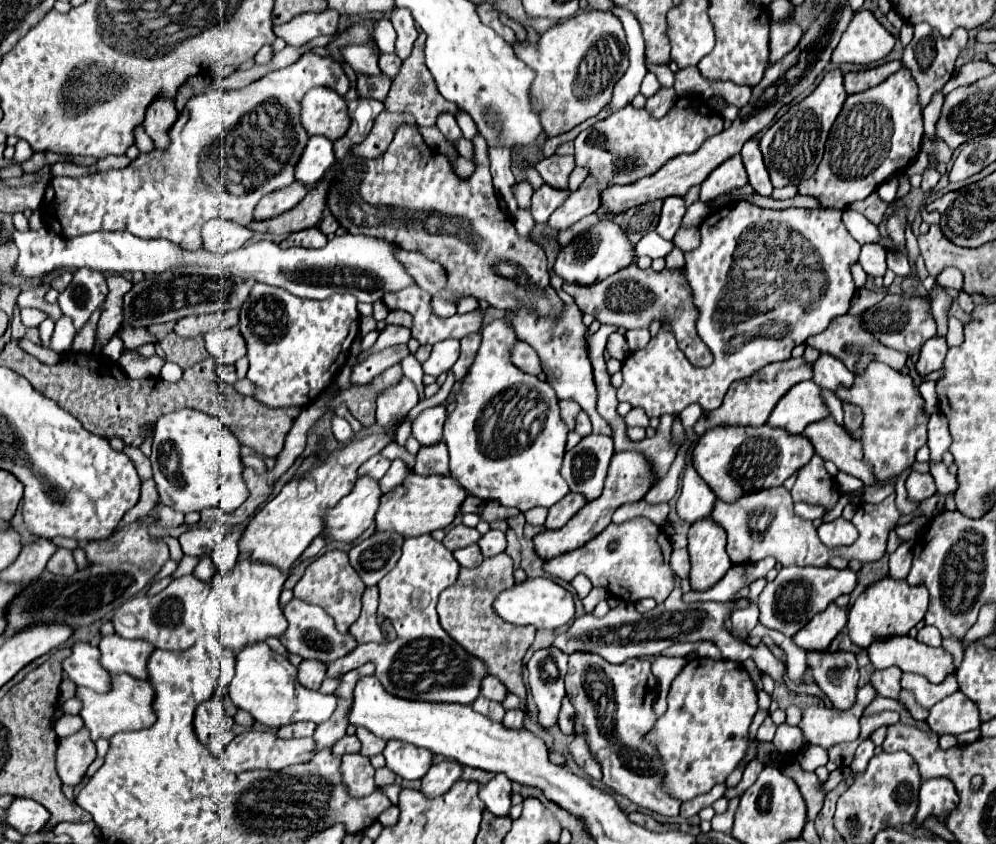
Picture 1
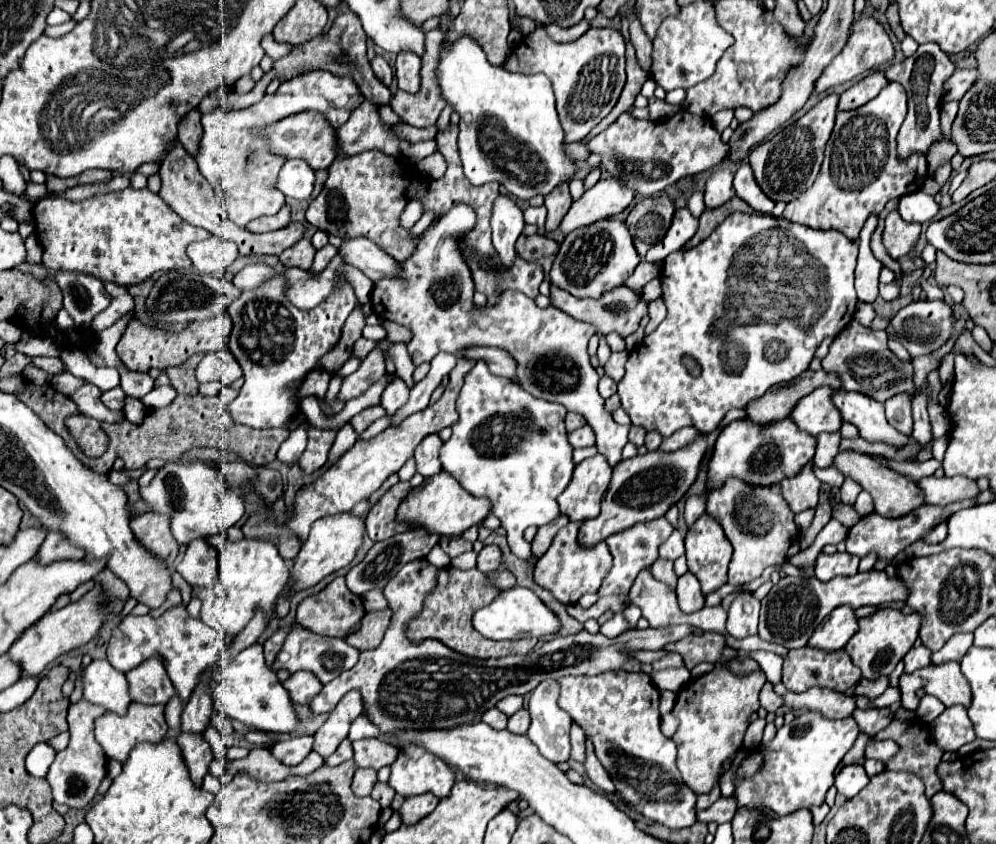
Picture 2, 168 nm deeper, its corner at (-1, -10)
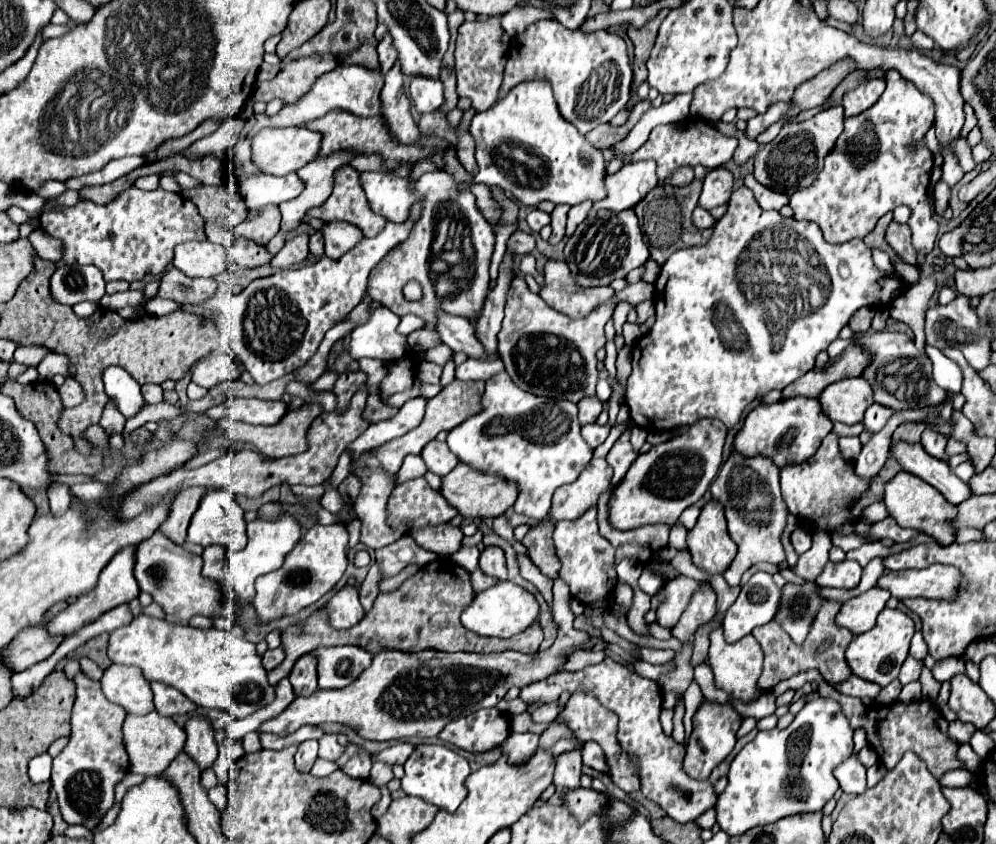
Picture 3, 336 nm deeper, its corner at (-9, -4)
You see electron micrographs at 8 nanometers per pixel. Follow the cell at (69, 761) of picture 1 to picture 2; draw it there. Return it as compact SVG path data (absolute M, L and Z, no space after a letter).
M80 699L78 703L70 705L67 713L67 722L70 725L70 743L64 751L60 751L54 757L54 763L50 765L50 771L46 775L54 801L64 803L72 809L88 809L96 797L96 791L106 777L106 765L108 757L104 755L104 749L94 739L94 721L98 715L104 715L106 709L94 703L88 703L86 699Z

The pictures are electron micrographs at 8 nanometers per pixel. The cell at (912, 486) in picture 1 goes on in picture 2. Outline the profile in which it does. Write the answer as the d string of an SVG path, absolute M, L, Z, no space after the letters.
M924 477L918 481L918 485L924 491L926 503L940 507L960 499L974 499L980 493L978 483L964 477L942 477L942 479Z

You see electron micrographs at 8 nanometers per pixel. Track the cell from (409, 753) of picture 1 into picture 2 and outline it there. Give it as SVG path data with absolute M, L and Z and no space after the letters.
M408 745L394 761L388 783L404 797L434 793L438 799L444 799L450 795L454 777L454 767L448 767L440 757L424 751L424 747Z

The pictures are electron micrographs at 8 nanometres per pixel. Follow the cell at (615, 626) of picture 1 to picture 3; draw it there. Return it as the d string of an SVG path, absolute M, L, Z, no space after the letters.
M554 581L554 621L560 625L554 645L546 651L524 655L518 651L502 653L446 653L436 649L424 649L418 653L406 653L400 649L382 649L372 657L370 667L350 685L342 689L320 689L310 697L296 697L278 717L262 723L258 729L276 735L288 735L302 725L316 725L324 721L338 721L366 739L388 741L402 737L434 737L446 723L476 713L480 709L496 707L496 703L508 693L510 687L526 687L542 681L544 677L562 671L568 657L582 651L590 643L586 631L572 627L572 619L562 609L562 591L568 591L564 581Z

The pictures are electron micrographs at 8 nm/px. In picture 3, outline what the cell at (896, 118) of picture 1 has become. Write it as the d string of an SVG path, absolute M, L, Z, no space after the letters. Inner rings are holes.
M890 71L882 97L864 113L846 117L844 131L828 153L816 181L790 197L794 219L818 223L828 243L844 243L854 237L866 237L876 221L884 213L896 209L896 205L908 205L912 207L914 219L914 247L920 253L930 253L938 235L938 223L932 219L930 205L926 203L934 157L924 145L910 151L908 143L922 141L932 123L932 99L924 97L924 93L898 71ZM860 161L868 163L860 165Z

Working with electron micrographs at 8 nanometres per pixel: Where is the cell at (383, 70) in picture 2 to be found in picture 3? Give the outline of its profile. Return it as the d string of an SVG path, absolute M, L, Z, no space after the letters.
M388 35L378 43L378 57L380 57L382 75L386 75L390 71L390 67L396 63L396 51L392 49L392 41Z

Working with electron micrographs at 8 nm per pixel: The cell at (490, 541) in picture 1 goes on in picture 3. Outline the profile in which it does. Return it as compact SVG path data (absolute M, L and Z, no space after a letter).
M490 545L482 551L480 555L480 569L486 573L486 575L492 575L492 577L498 577L498 579L506 579L506 557L504 557L504 551L496 545Z

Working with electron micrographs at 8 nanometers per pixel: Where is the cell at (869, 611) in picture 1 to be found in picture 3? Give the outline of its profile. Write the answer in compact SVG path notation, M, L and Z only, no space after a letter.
M884 609L880 615L878 615L878 621L874 625L874 629L862 633L862 635L856 635L854 641L850 643L848 647L848 665L852 669L854 675L866 679L866 681L872 681L872 683L878 683L878 685L888 685L890 681L894 681L898 677L898 671L900 671L900 665L904 663L904 659L908 657L908 649L910 649L910 639L912 635L916 633L916 627L914 627L914 621L900 609Z

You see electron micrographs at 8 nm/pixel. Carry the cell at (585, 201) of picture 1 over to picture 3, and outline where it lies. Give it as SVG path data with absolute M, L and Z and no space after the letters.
M654 161L626 163L614 175L606 175L606 179L604 179L606 197L602 201L596 201L596 205L592 205L592 209L594 211L596 209L612 209L612 211L632 209L656 185L658 185L658 179L656 179Z

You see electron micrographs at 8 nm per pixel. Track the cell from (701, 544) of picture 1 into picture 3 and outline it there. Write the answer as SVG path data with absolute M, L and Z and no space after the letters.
M710 501L702 507L698 523L688 531L688 549L698 569L708 575L722 575L736 557L736 543L728 535L724 507Z

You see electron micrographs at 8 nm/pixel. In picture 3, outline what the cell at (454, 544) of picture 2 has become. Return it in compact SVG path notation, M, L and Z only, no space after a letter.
M438 525L438 527L424 527L424 529L414 529L412 537L416 537L418 545L424 545L424 549L434 549L438 555L446 553L456 553L462 547L464 533L460 527L450 527L450 525Z

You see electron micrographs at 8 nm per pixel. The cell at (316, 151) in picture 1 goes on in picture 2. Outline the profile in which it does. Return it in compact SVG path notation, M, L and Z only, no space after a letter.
M288 161L276 179L276 189L290 199L308 199L314 189L314 175L304 161Z

